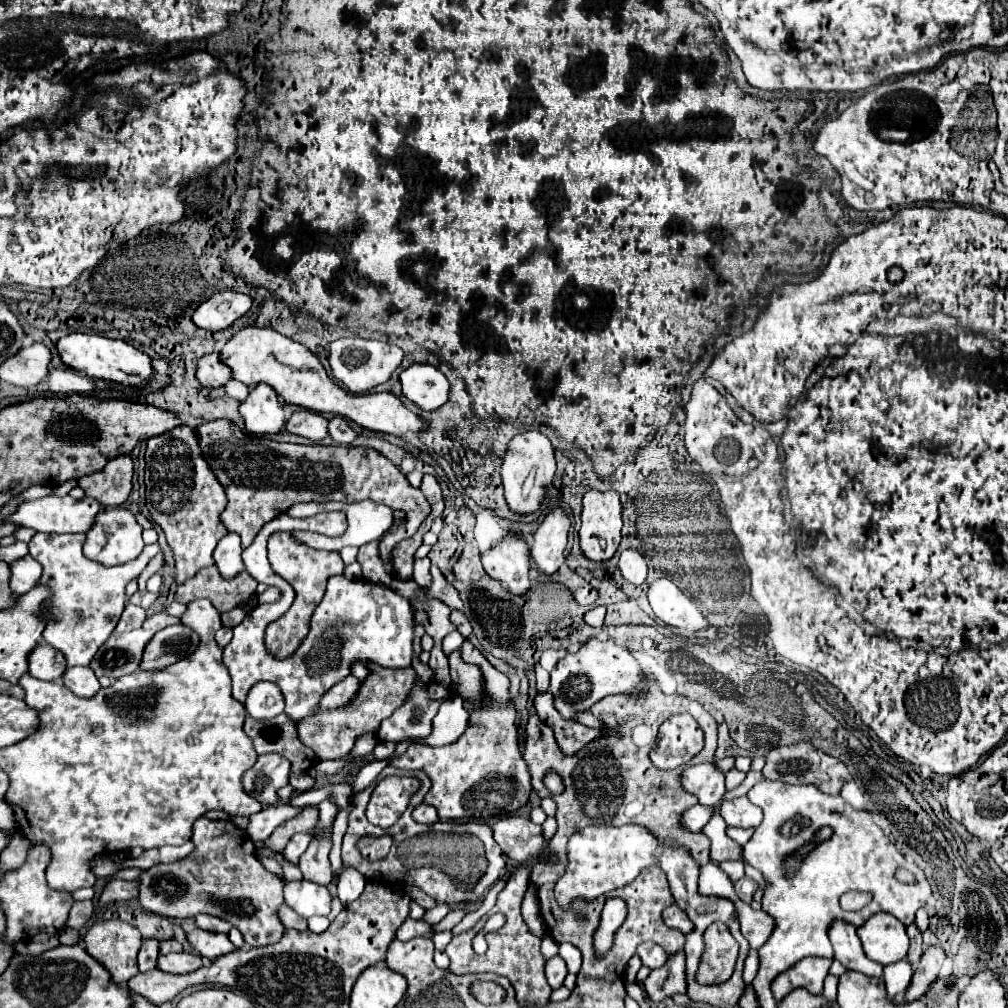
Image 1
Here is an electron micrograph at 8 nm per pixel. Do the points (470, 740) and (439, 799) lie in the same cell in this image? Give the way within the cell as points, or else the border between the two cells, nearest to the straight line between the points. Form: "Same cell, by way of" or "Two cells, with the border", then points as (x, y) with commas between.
Same cell, by way of (474, 752), (459, 768), (441, 779)

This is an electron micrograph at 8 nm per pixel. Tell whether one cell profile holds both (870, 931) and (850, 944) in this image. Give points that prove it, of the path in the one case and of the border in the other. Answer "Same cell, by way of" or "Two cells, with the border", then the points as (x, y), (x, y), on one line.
Two cells, with the border (856, 929), (857, 936), (859, 936), (859, 940), (861, 940), (863, 945), (863, 952), (871, 960), (879, 962), (884, 966)

